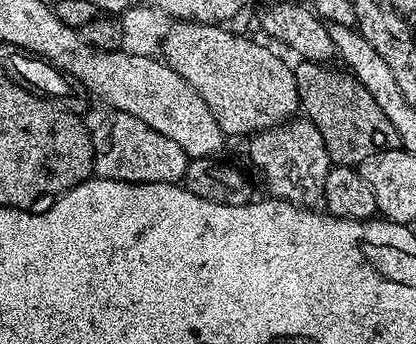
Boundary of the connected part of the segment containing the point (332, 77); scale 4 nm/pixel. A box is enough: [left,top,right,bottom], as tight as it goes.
[293,62,399,166]

